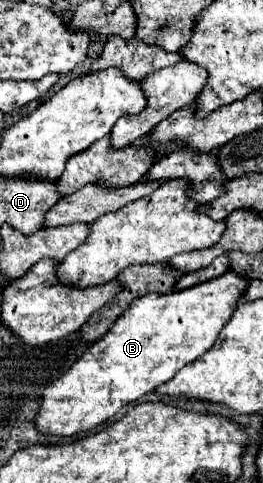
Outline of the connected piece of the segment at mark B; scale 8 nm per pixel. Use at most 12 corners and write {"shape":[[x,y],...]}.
{"shape":[[246,279],[134,299],[44,389],[42,435],[108,421],[214,345]]}

